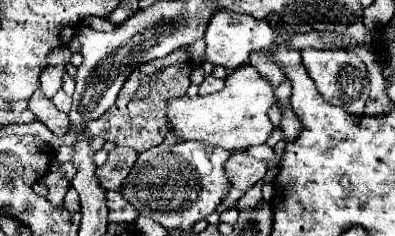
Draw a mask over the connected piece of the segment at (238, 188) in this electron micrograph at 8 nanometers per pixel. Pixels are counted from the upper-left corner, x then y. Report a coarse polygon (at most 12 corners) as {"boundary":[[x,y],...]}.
{"boundary":[[248,153],[228,159],[232,191],[222,203],[236,201],[260,181],[268,165]]}

